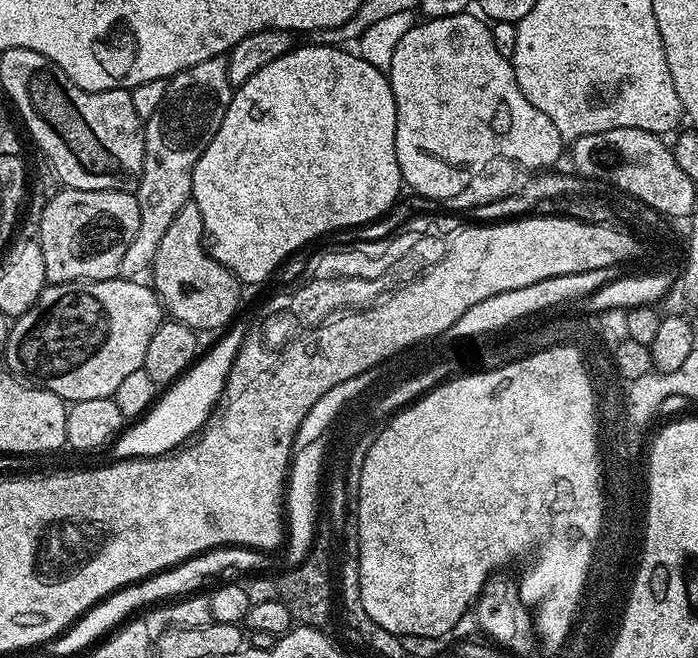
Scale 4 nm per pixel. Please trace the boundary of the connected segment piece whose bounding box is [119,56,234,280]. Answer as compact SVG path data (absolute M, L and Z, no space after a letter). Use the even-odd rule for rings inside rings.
M224 56L206 58L206 62L198 62L198 66L190 66L168 80L162 106L158 106L156 113L144 124L144 161L140 183L134 189L140 211L138 234L134 234L134 242L126 246L126 254L122 254L119 279L134 280L151 269L154 254L158 254L158 245L170 222L174 222L178 210L192 199L194 166L206 146L210 146L214 134L218 134L233 91Z

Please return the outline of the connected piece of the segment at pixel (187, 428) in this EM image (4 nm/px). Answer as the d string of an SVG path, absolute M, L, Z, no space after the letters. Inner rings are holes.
M235 321L221 336L223 337L205 356L203 353L175 383L159 395L156 403L144 416L117 436L112 444L115 459L144 459L147 456L167 455L199 433L220 400L226 378L233 368L234 358L247 336L247 323Z

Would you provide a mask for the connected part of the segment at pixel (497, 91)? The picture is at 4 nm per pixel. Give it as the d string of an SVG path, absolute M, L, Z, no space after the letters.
M467 11L450 18L425 19L413 24L402 42L398 42L394 62L390 62L386 73L396 107L400 178L425 201L463 188L473 172L492 156L515 156L524 164L547 164L552 168L559 165L560 155L566 152L566 141L558 134L558 126L554 126L538 106L526 102L526 94L522 94L522 86L518 86L518 78L514 78L511 59L498 54L494 46L491 27L479 15L472 15Z

